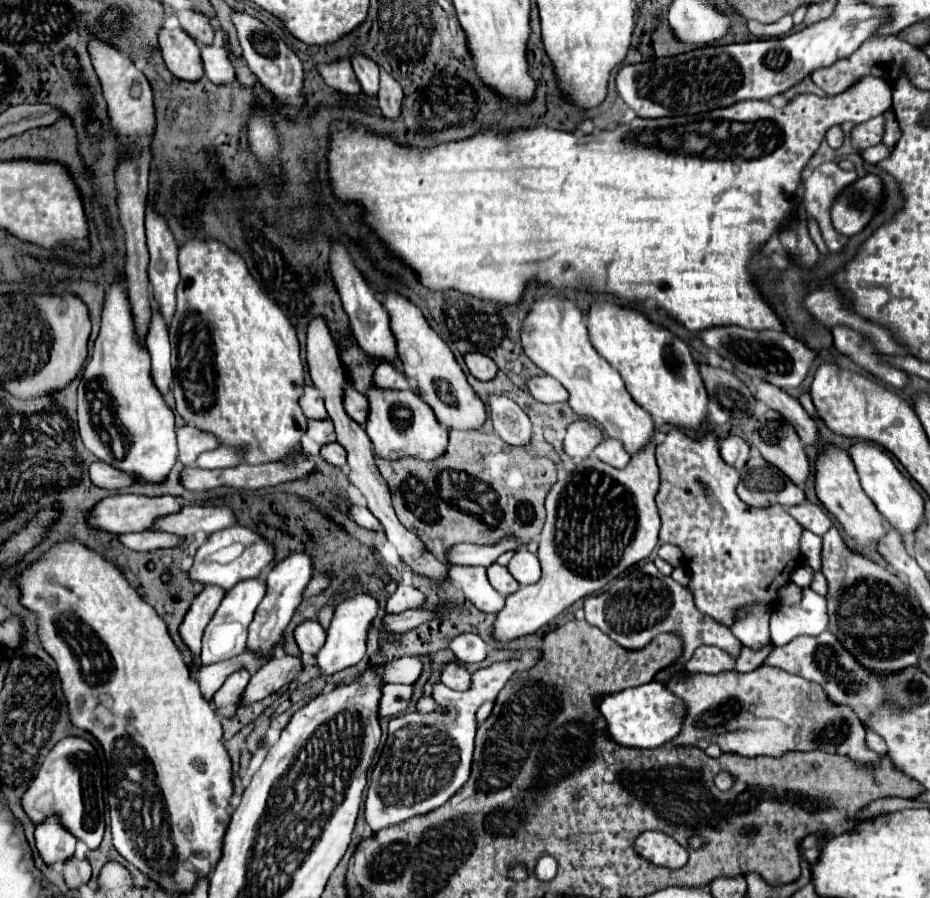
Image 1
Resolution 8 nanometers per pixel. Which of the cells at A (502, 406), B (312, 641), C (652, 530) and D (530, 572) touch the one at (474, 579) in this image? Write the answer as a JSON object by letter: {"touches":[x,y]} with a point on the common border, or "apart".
{"A":"apart","B":"apart","C":{"touches":[503,605]},"D":"apart"}

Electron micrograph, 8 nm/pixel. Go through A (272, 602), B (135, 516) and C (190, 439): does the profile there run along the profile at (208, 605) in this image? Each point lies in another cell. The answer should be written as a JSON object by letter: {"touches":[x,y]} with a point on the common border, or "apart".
{"A":"apart","B":"apart","C":"apart"}

